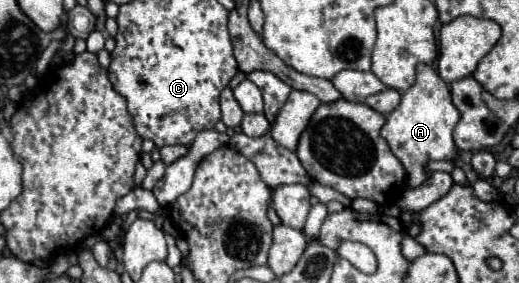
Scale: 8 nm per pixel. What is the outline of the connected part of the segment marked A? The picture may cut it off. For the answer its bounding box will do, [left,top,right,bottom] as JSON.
[381,65,459,187]

